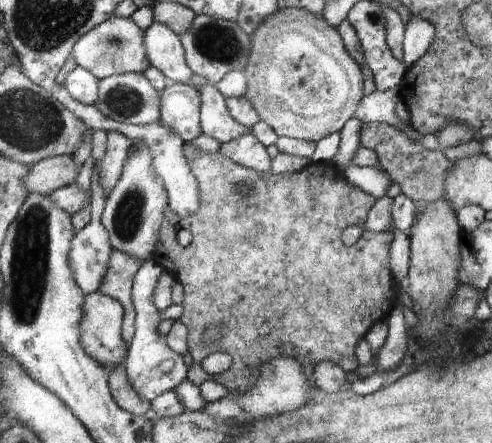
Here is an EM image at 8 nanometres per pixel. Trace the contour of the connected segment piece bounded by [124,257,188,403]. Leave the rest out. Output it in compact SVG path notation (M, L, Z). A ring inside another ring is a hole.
M151 257L141 264L140 269L134 276L133 286L131 287L132 304L136 313L136 320L134 320L136 333L132 338L132 342L129 343L128 358L126 358L124 371L128 383L132 386L136 395L148 403L156 396L178 387L187 379L188 370L183 362L183 357L170 350L165 336L158 332L161 312L155 308L151 297L162 271L163 269Z

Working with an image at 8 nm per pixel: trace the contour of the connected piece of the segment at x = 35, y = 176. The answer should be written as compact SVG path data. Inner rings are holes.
M71 155L43 159L31 166L22 185L30 195L50 195L58 188L73 185L80 167Z

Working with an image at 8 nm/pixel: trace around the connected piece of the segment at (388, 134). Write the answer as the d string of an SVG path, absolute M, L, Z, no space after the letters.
M376 122L362 124L360 141L362 147L372 150L377 155L382 170L400 188L402 195L414 203L444 198L443 181L447 178L452 163L440 150L429 150L421 143L408 139L400 129Z

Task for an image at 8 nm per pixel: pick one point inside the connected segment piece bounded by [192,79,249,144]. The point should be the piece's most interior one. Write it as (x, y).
(214, 120)

